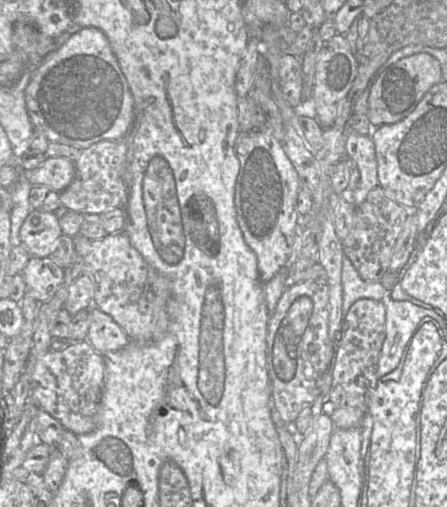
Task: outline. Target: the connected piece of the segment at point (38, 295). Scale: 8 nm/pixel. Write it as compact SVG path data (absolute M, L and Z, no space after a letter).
M30 257L21 274L26 283L26 295L44 303L55 295L62 284L64 269L50 257Z

